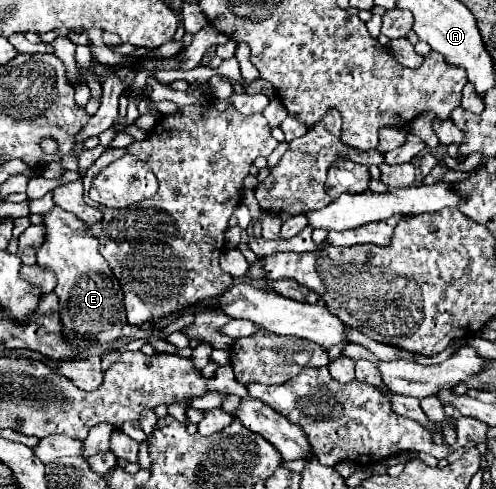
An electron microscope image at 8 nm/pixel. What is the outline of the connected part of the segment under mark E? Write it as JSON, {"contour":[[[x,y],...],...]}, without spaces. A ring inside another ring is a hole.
{"contour":[[[53,207],[43,217],[47,239],[37,251],[37,265],[41,265],[41,269],[51,269],[57,277],[55,293],[59,297],[65,341],[69,341],[77,349],[99,343],[97,333],[105,333],[107,337],[113,335],[119,341],[123,327],[127,325],[123,291],[107,261],[99,253],[97,239],[85,231],[83,221],[79,221],[73,213],[63,211],[61,207]]]}

